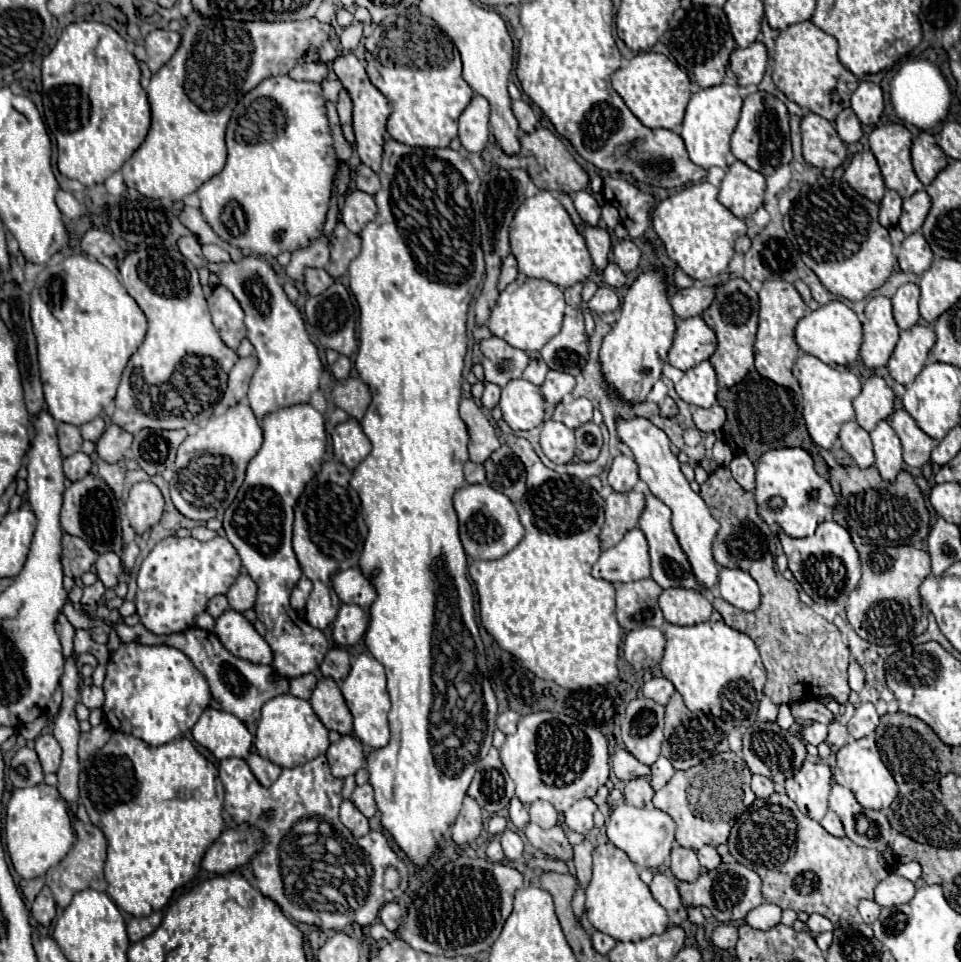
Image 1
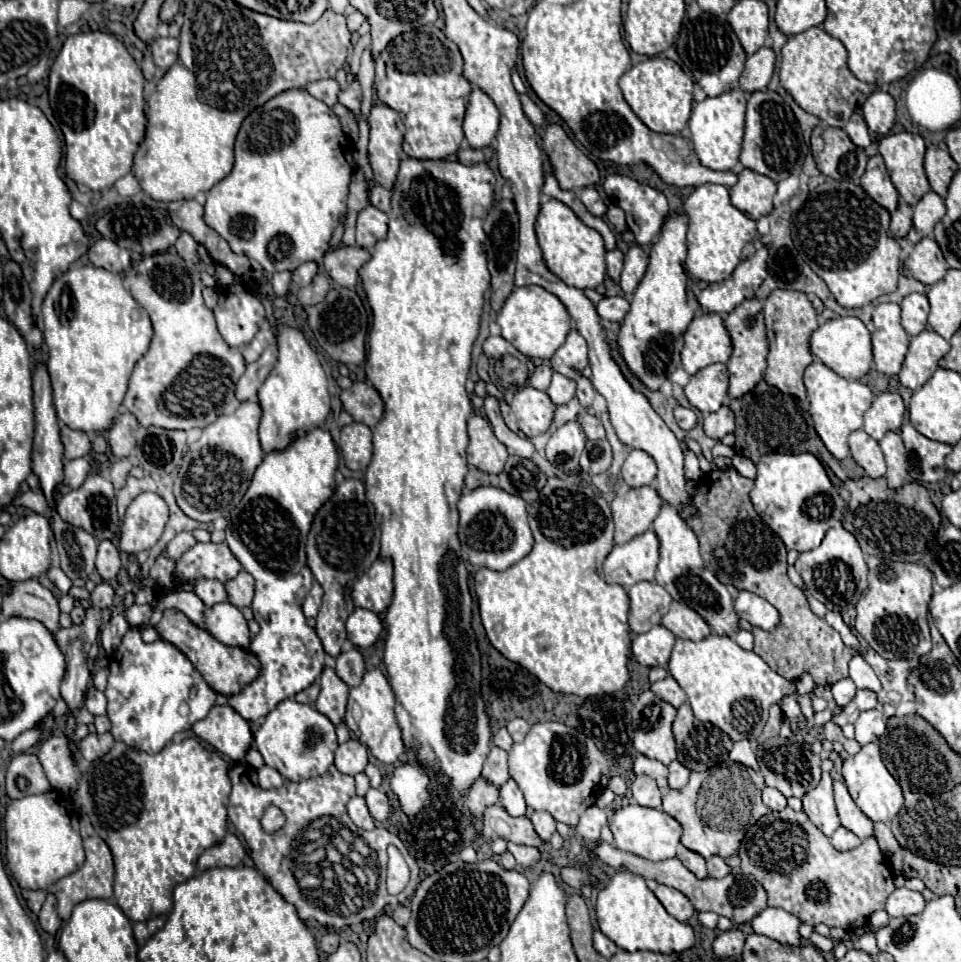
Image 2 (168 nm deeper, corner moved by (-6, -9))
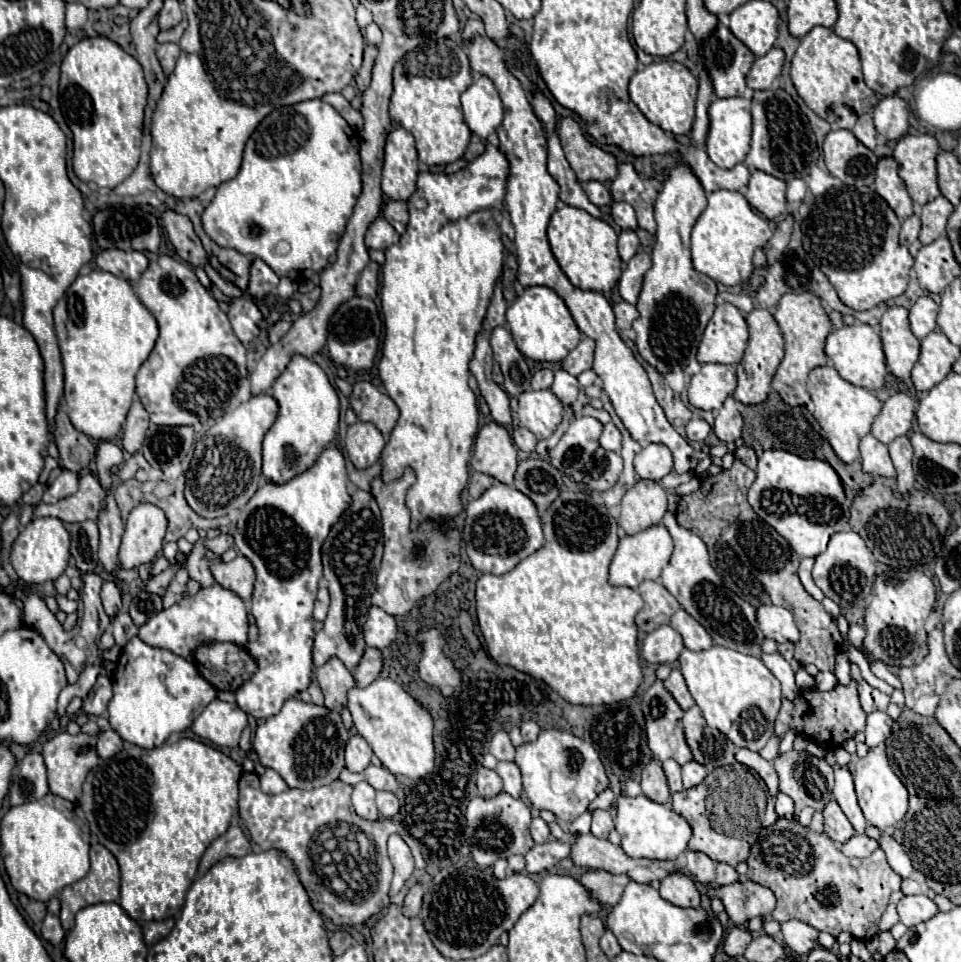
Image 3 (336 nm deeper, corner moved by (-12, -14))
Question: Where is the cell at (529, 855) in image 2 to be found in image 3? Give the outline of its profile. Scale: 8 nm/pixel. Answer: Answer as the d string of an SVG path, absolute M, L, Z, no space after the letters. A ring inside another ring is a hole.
M550 840L550 842L538 844L526 854L526 870L530 874L550 870L554 864L558 864L562 858L566 858L568 852L570 852L570 844L568 842Z

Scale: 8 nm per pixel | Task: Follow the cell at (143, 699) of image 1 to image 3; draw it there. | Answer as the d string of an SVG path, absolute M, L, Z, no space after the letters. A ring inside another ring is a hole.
M138 636L130 638L124 646L112 680L114 696L108 704L110 726L122 740L140 748L156 748L164 744L170 734L184 732L192 726L196 716L202 714L202 708L218 696L218 690L202 678L196 664L190 664L168 650L152 648Z

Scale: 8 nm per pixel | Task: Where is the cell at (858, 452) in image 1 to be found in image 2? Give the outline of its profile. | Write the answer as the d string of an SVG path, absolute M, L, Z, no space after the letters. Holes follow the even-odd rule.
M858 429L858 431L850 433L848 445L850 445L850 453L852 453L854 461L866 471L868 477L884 475L886 465L884 465L884 455L878 447L878 441L874 441L868 433Z

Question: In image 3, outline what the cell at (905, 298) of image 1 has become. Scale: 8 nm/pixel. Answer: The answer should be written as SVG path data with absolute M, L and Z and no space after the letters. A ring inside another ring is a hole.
M922 296L916 300L916 304L910 308L910 326L916 338L924 338L936 328L936 316L938 316L938 304L930 296Z

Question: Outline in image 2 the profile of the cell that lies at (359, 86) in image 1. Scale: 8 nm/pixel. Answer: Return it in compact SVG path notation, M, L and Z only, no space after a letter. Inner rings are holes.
M380 103L372 105L368 125L370 125L368 159L374 171L374 181L386 189L392 189L400 165L404 123L398 111Z

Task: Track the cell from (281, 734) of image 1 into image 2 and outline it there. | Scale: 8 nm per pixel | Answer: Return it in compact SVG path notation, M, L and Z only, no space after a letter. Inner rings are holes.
M284 699L270 711L254 733L254 743L264 757L264 763L274 767L288 781L304 781L322 775L334 763L336 733L328 717L318 713L312 705L302 705L294 699Z

